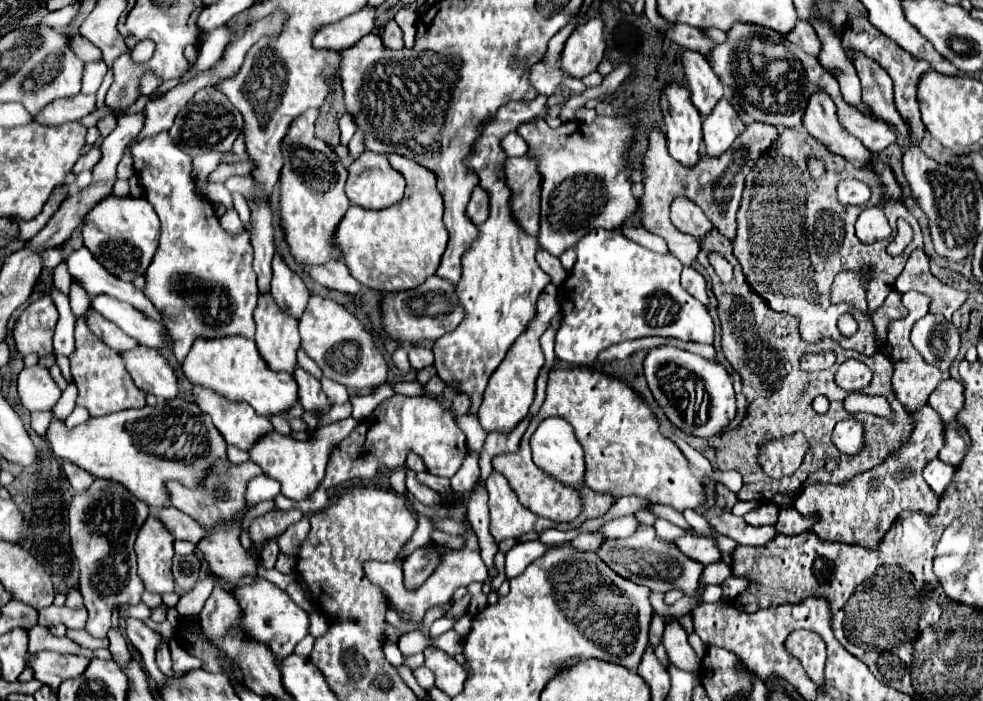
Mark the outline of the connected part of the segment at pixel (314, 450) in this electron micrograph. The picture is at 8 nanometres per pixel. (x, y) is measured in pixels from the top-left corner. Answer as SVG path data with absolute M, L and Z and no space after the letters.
M348 417L348 419L342 419L334 425L328 425L328 427L322 427L314 437L306 439L306 441L298 441L294 437L286 437L286 435L280 435L278 431L268 431L264 433L250 449L248 449L248 455L250 455L250 461L258 463L262 467L262 471L280 481L282 483L282 495L290 497L290 499L306 499L310 493L316 491L316 487L320 485L320 481L324 479L324 469L326 469L326 463L328 463L328 455L330 455L330 449L346 439L356 427L360 425L358 419L354 417Z

